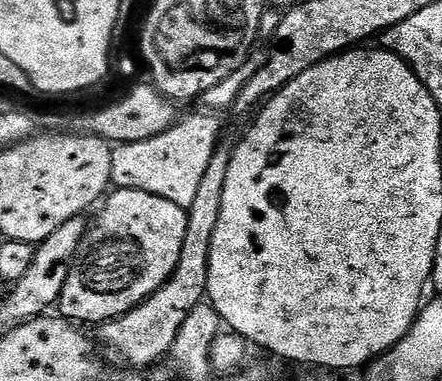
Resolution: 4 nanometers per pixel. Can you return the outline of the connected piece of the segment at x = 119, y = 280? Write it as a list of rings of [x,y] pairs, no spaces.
[[[114,188],[100,209],[97,222],[88,226],[61,292],[60,316],[74,323],[110,321],[164,287],[179,263],[183,235],[187,235],[187,210],[147,191]]]

